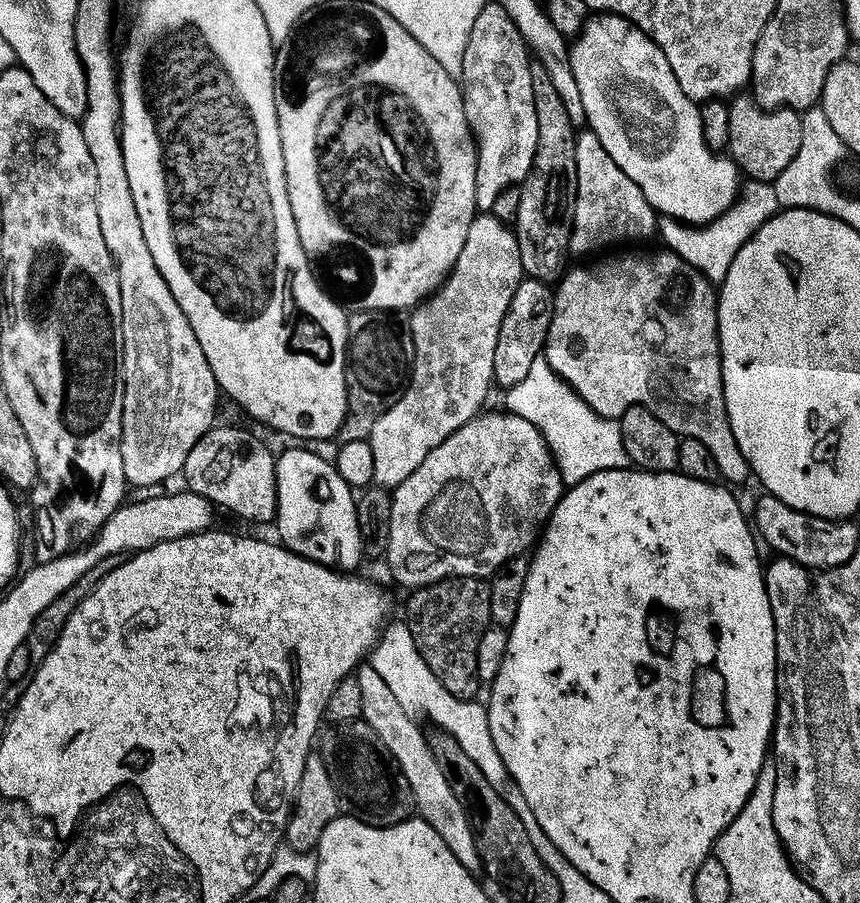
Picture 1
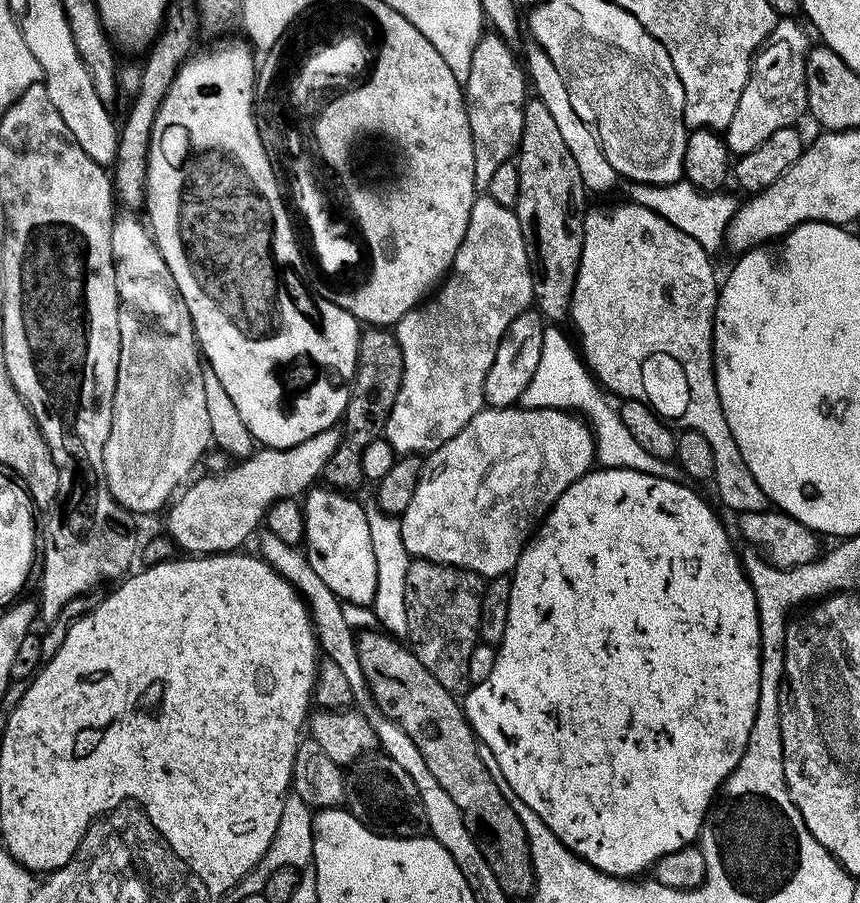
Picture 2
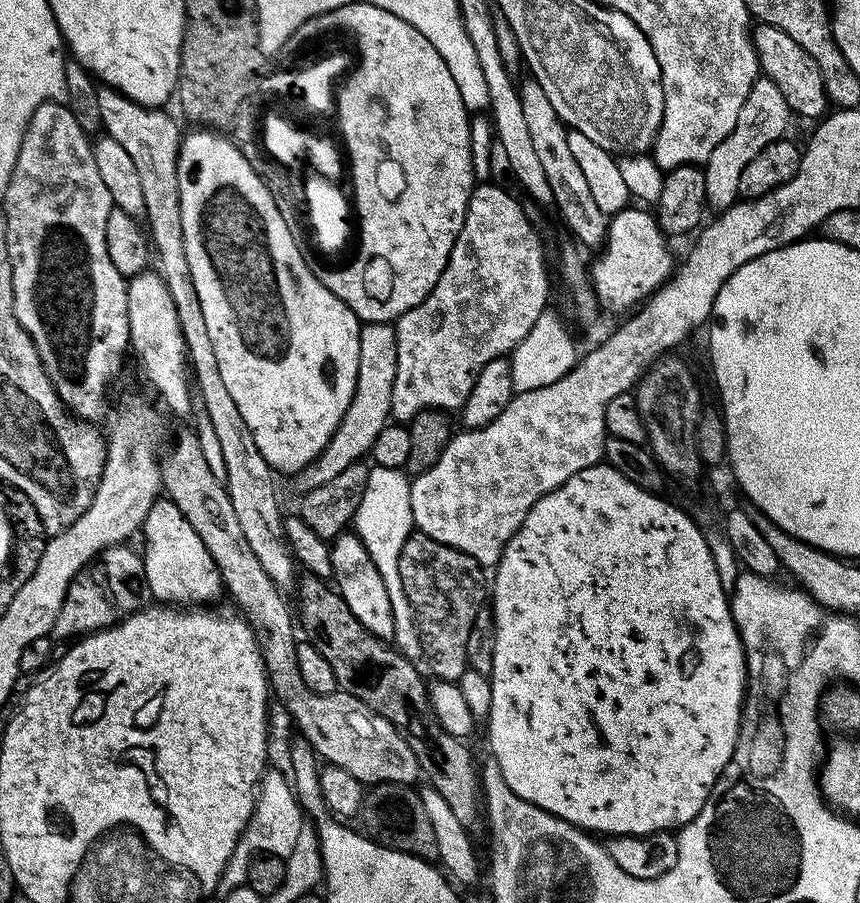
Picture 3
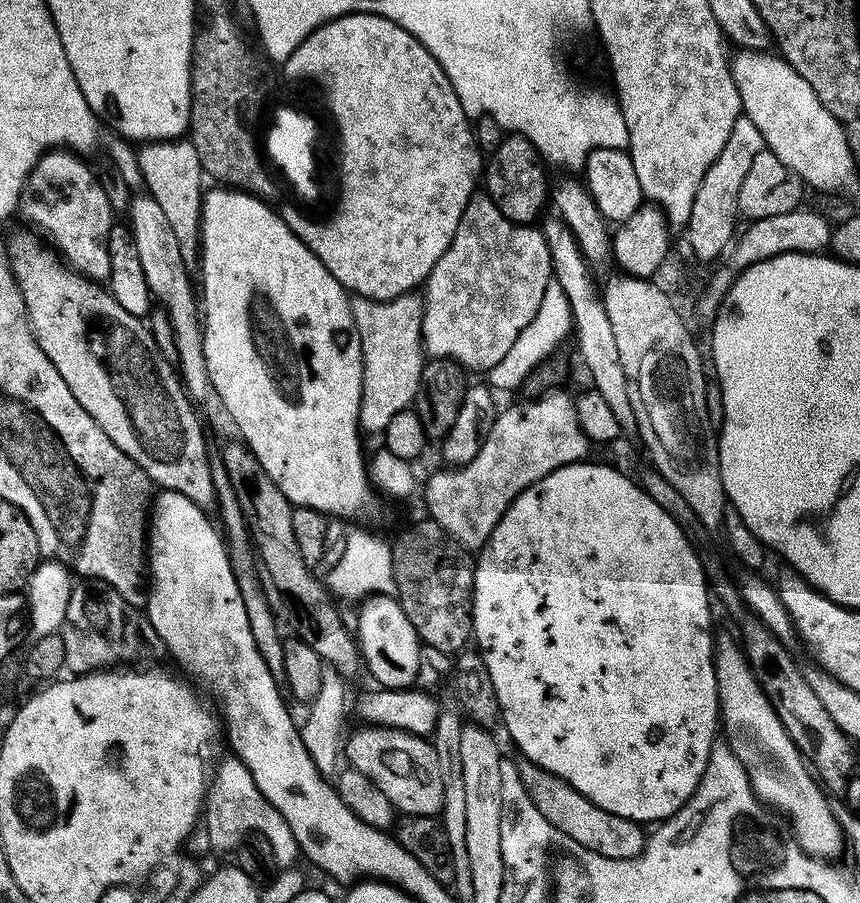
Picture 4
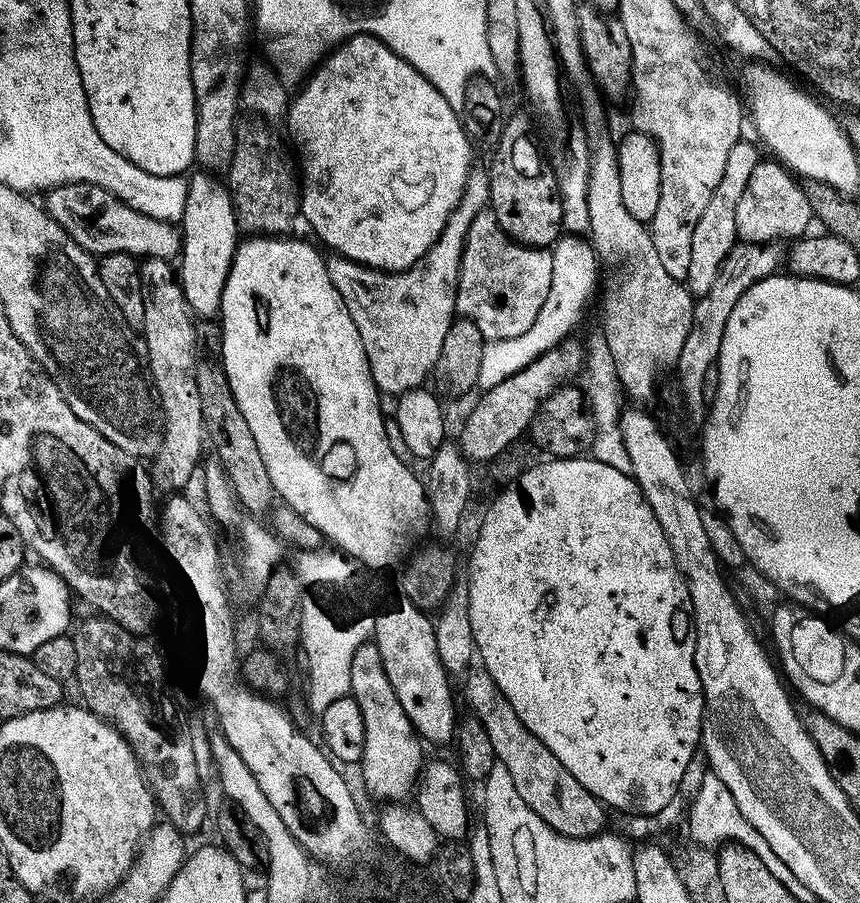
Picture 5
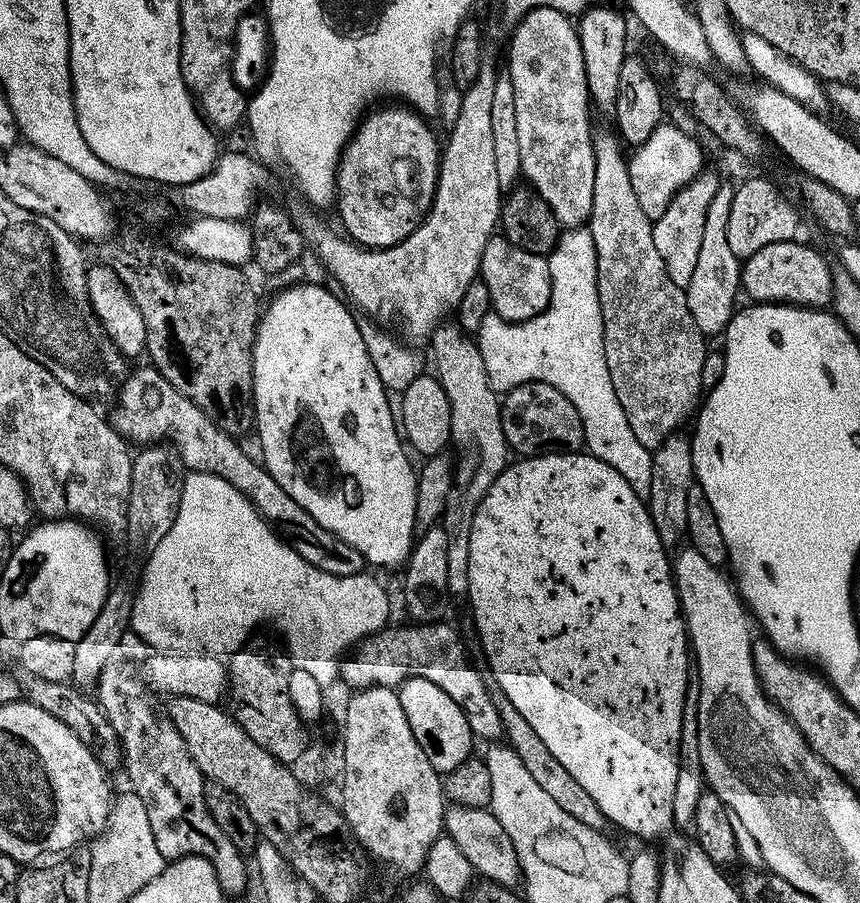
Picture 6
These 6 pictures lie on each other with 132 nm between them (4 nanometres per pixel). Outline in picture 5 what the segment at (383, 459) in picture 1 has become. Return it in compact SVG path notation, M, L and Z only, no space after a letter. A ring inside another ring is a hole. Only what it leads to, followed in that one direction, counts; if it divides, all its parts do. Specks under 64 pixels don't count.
M492 211L479 212L474 222L470 222L460 263L460 281L456 291L457 313L474 322L488 342L509 340L518 338L518 334L526 334L526 330L534 326L534 318L538 318L538 310L542 310L550 294L549 276L553 273L551 260L549 249L517 244L504 232ZM516 256L524 257L516 260ZM508 264L512 264L512 272Z

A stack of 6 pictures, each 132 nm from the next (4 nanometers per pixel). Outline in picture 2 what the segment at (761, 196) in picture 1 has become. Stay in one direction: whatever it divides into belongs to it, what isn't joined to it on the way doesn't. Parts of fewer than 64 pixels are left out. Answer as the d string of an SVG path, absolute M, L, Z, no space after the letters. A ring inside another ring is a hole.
M677 182L674 184L638 184L631 185L631 203L646 206L646 210L654 210L670 226L678 226L682 234L690 234L694 242L701 244L710 254L716 254L719 248L725 247L724 231L728 229L728 223L733 214L736 213L738 200L732 196L727 196L727 191L701 192L687 182Z

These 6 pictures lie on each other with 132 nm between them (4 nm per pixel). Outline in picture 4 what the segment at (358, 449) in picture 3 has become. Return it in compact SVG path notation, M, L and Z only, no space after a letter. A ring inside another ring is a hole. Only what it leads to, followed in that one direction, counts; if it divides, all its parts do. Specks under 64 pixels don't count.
M409 294L393 300L371 300L365 296L353 295L352 317L358 330L362 346L362 402L360 403L360 426L365 433L384 434L390 420L404 409L413 407L413 400L418 394L420 379L426 363L424 350L424 302L419 295Z

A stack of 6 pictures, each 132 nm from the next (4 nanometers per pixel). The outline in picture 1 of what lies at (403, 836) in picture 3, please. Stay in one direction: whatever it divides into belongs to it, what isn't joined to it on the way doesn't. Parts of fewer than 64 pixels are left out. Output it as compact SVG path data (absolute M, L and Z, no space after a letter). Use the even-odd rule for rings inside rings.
M361 718L345 724L332 724L329 729L325 736L323 733L319 737L318 753L347 815L375 828L389 828L413 819L416 812L414 790L410 790L410 782L406 782L406 774L402 774L394 754L386 750L382 738L374 734L372 727Z

